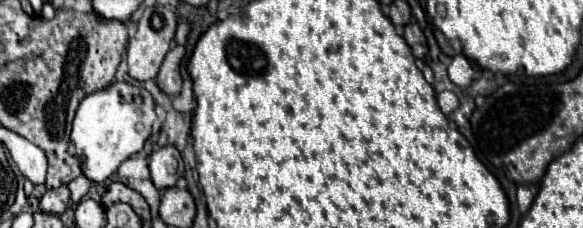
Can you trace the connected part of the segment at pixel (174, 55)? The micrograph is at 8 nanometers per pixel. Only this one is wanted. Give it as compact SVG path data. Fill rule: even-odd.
M175 46L163 60L161 72L157 74L157 86L169 94L175 96L181 92L181 74L179 74L179 60L183 58L185 48L183 46Z

